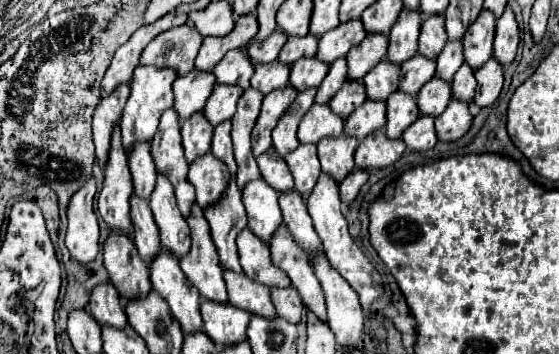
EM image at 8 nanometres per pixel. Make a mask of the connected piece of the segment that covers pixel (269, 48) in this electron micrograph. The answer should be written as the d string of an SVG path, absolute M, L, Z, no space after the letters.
M277 29L269 39L265 39L263 43L251 43L249 49L247 49L247 55L249 59L253 61L253 65L261 65L261 63L269 63L269 61L275 61L281 47L285 45L287 37Z

